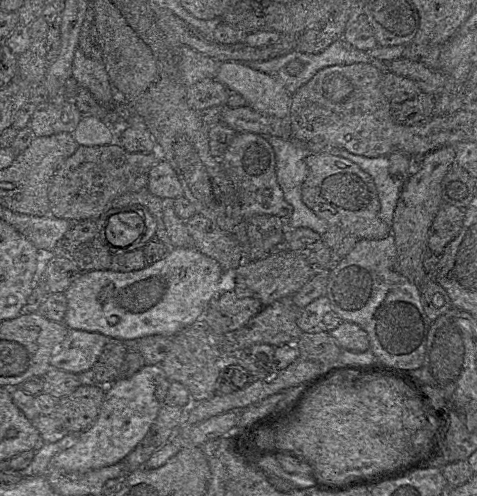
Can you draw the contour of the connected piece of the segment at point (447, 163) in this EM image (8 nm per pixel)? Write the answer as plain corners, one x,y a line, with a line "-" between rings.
454,146
436,149
424,156
420,170
410,176
401,188
391,226
397,249
397,270
412,283
421,286
428,278
422,266
422,255
427,249
428,232
442,204
441,182
455,162

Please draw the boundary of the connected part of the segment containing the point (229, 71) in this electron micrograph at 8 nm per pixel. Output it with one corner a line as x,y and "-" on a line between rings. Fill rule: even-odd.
243,62
221,63
215,79
240,94
253,110
276,118
289,117
292,95
273,77

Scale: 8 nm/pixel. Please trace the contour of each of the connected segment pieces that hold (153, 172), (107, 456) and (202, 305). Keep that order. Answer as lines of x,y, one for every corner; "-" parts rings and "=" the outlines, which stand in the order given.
163,157
151,168
146,188
163,200
176,200
183,196
176,172
=
146,364
133,376
118,379
111,385
106,386
105,397
94,424
81,433
71,433
79,434
77,442
70,448
56,454
52,458
52,465
60,472
75,473
87,472
124,461
127,455
147,435
162,406
155,396
156,377
159,375
165,375
160,365
=
171,247
166,256
145,268
131,272
97,270
83,272
64,292
67,310
63,323
69,329
101,333
109,339
137,341
143,337
173,337
184,328
201,321
208,305
226,285
220,264
196,248

